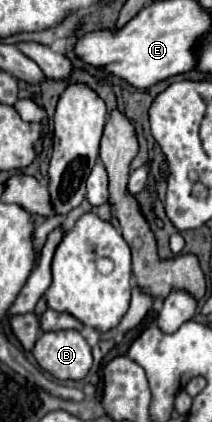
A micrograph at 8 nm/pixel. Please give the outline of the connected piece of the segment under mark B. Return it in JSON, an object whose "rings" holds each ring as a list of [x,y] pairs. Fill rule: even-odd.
{"rings":[[[76,329],[42,333],[32,355],[44,371],[62,381],[80,381],[92,367],[90,347]]]}

